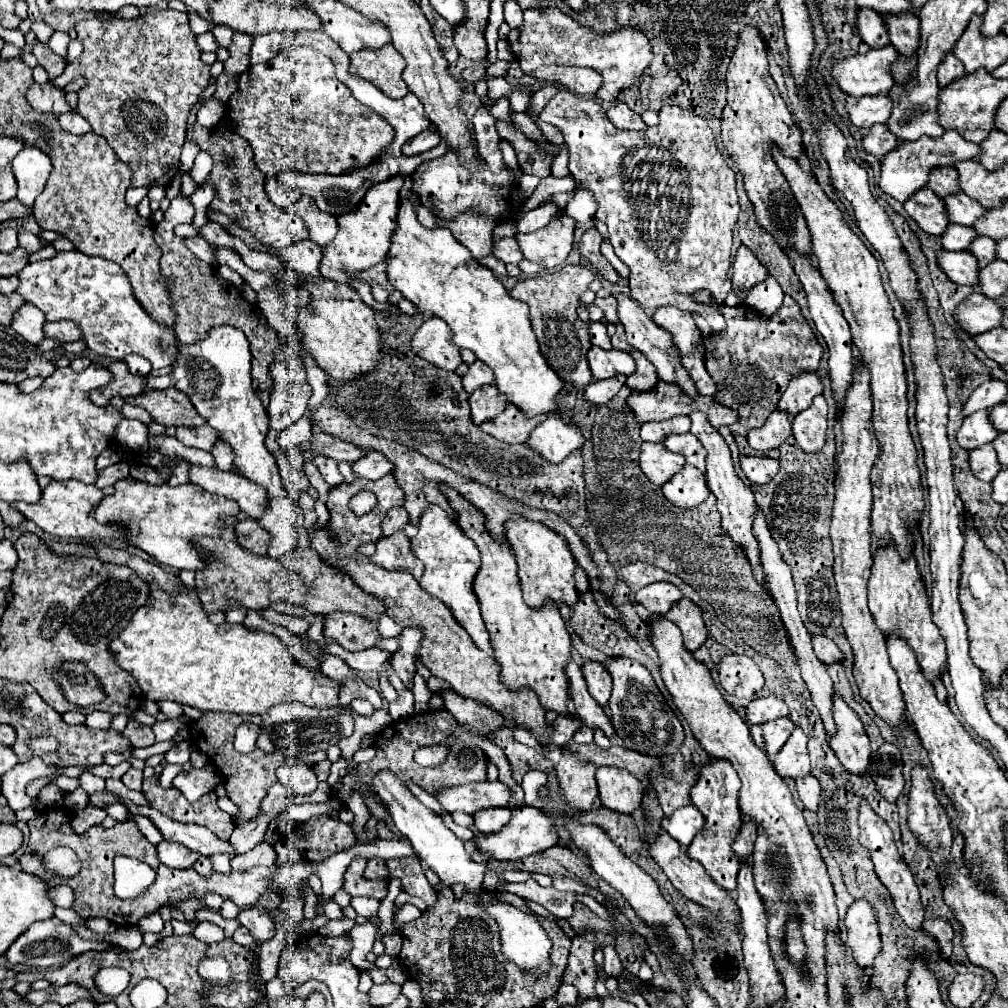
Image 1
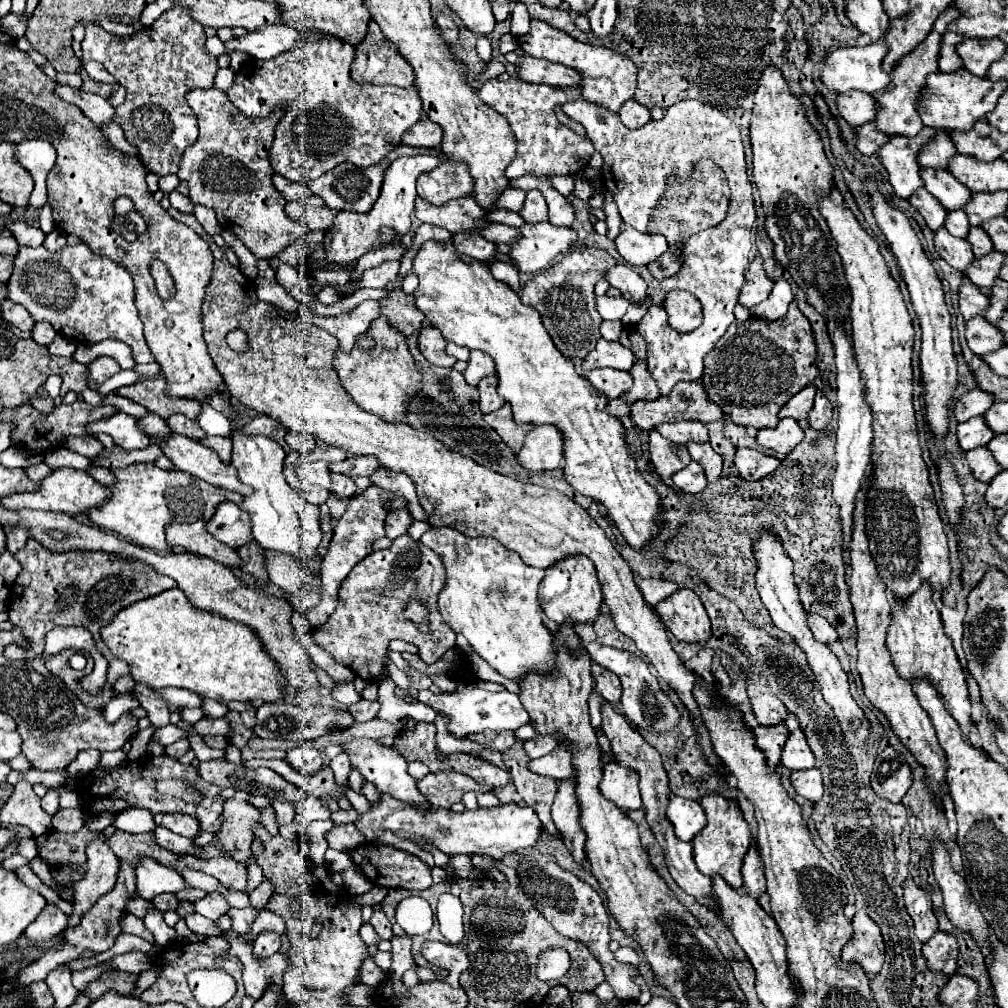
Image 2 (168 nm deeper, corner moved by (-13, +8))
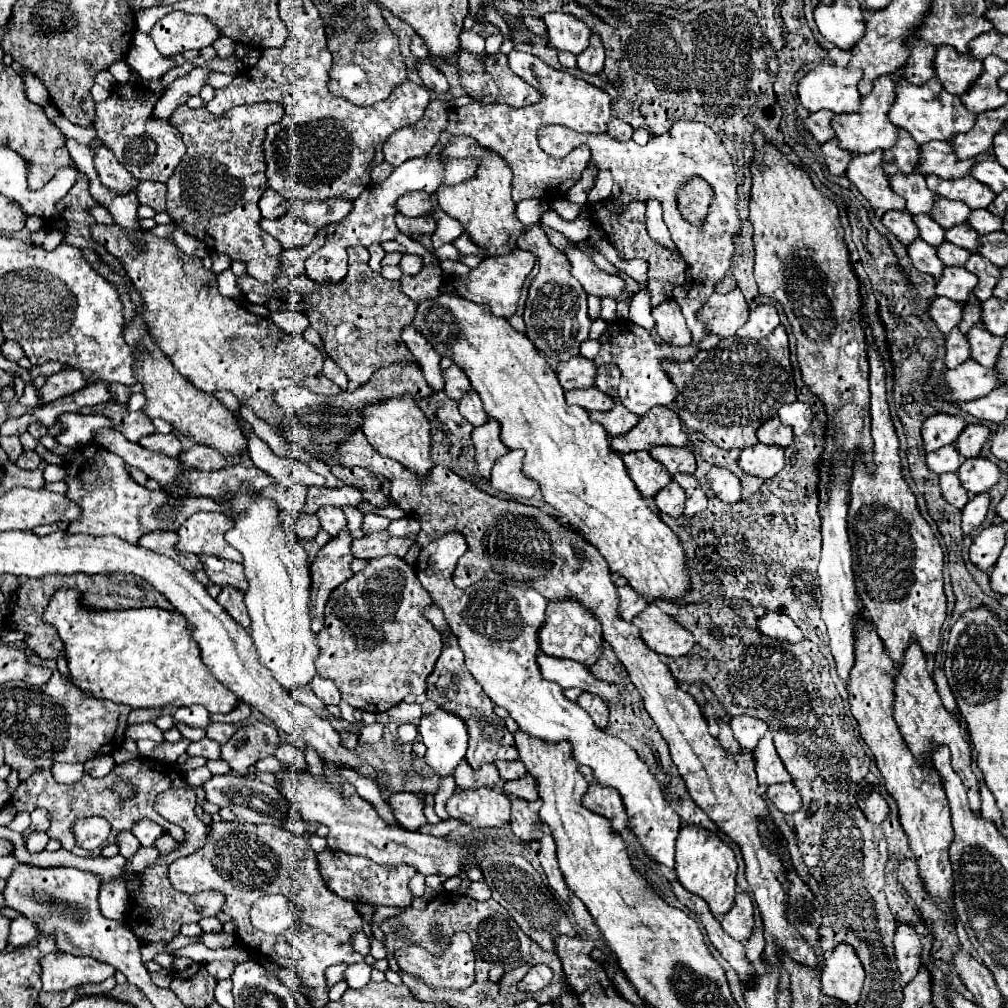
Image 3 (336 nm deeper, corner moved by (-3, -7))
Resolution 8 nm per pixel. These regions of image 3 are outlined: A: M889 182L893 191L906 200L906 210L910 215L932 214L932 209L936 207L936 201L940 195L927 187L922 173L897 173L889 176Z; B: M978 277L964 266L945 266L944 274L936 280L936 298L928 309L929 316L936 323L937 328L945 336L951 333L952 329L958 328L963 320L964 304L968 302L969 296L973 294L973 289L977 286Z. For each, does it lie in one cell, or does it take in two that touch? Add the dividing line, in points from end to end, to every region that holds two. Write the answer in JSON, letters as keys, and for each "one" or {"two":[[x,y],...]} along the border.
{"A":"one","B":{"two":[[936,296],[946,296],[963,304]]}}

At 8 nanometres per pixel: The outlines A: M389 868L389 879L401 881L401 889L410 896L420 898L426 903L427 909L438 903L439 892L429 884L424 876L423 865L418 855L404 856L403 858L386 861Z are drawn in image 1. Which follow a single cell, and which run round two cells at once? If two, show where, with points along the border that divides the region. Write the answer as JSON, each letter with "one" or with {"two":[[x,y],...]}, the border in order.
{"A":"one"}

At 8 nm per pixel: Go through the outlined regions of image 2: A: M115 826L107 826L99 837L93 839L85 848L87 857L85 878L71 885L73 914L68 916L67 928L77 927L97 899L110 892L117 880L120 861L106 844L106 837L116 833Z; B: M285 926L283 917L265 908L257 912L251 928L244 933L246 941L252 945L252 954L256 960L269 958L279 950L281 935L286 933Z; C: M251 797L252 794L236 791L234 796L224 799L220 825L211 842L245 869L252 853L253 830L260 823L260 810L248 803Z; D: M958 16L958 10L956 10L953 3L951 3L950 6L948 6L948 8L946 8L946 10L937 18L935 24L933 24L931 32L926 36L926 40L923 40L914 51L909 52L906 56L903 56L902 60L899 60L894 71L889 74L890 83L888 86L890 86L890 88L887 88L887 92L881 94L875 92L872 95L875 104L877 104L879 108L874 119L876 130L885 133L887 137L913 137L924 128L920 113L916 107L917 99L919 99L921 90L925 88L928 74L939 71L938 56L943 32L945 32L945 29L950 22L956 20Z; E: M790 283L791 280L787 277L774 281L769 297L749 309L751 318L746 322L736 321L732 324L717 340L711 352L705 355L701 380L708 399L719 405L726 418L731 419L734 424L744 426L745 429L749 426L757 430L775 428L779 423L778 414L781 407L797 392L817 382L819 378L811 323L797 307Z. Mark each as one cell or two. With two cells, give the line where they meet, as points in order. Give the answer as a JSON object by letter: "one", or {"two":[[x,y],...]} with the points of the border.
{"A":"one","B":{"two":[[280,935],[276,932],[265,930],[251,944]]},"C":"one","D":"one","E":{"two":[[793,300],[788,306],[786,313],[778,319],[767,321],[751,317]]}}

